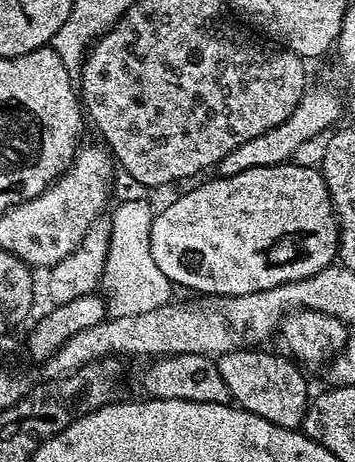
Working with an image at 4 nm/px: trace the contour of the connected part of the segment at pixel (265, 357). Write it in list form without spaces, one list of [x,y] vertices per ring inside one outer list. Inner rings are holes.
[[[253,347],[237,348],[234,352],[225,352],[224,355],[217,357],[220,378],[224,378],[224,383],[228,386],[231,401],[246,412],[256,414],[276,426],[284,426],[295,430],[301,429],[308,403],[306,376],[302,373],[305,371],[289,355],[273,356],[270,352],[258,351],[262,350],[255,350]]]

